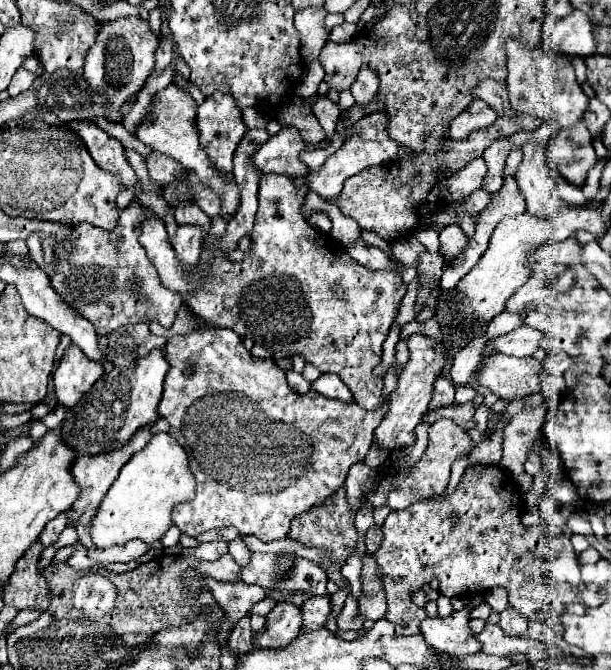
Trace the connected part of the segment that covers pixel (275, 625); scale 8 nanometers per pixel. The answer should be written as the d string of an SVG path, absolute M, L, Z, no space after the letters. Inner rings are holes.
M277 602L273 612L267 616L267 632L255 636L259 648L281 648L287 646L301 630L303 618L301 608L291 602Z

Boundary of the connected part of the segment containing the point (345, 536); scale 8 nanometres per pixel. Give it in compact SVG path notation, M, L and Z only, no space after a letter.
M343 486L335 492L331 504L333 506L329 506L329 508L311 508L311 510L299 514L297 518L293 518L289 538L299 540L307 546L323 546L323 548L331 550L331 556L335 558L335 562L343 566L345 560L353 554L355 544L357 544L357 530L353 524L355 512L351 512L351 508L345 502L345 488Z

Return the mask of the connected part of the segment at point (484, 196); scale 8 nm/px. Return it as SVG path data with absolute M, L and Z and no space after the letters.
M479 188L475 192L469 194L467 198L467 208L471 214L479 214L487 204L489 204L489 198L493 198L493 192L485 190L485 188Z

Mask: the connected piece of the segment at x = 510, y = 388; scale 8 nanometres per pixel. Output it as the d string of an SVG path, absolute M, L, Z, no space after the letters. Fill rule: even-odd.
M493 354L479 372L479 382L491 388L503 400L519 400L541 392L543 362L535 358L513 358Z

